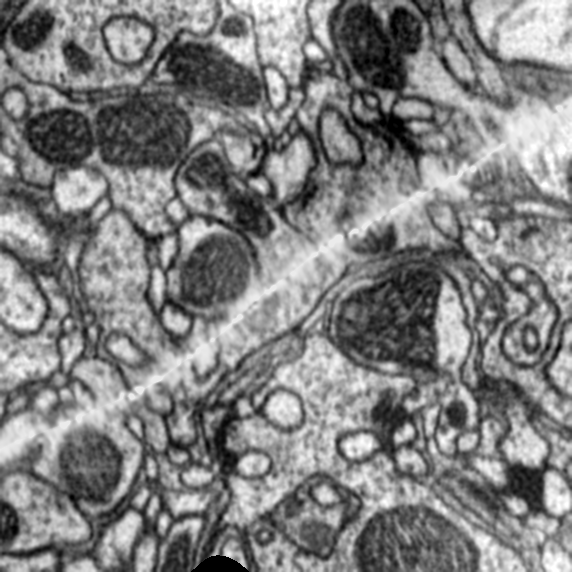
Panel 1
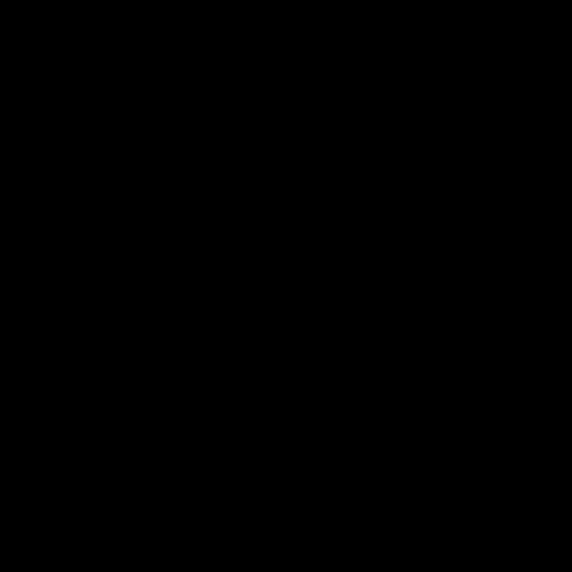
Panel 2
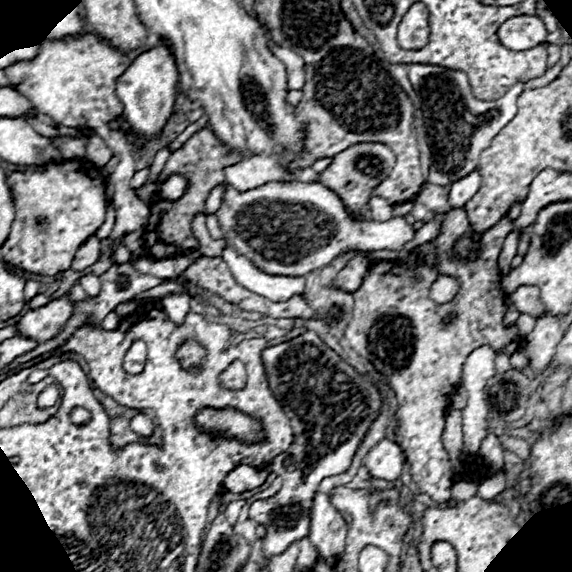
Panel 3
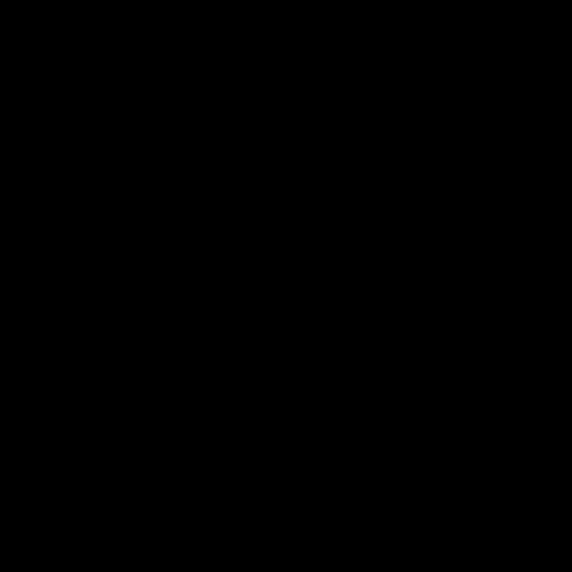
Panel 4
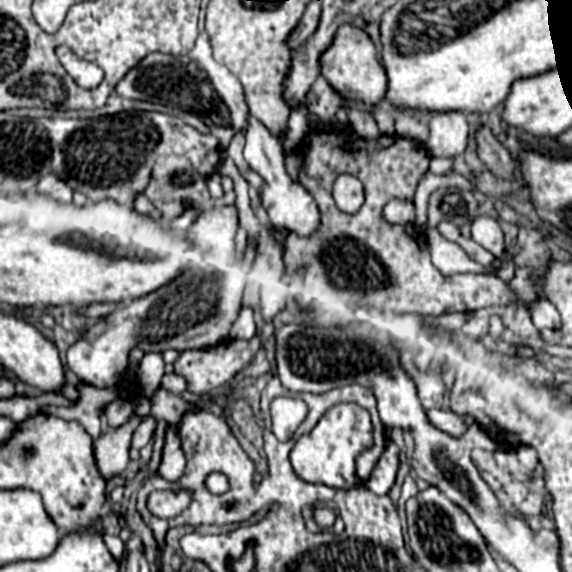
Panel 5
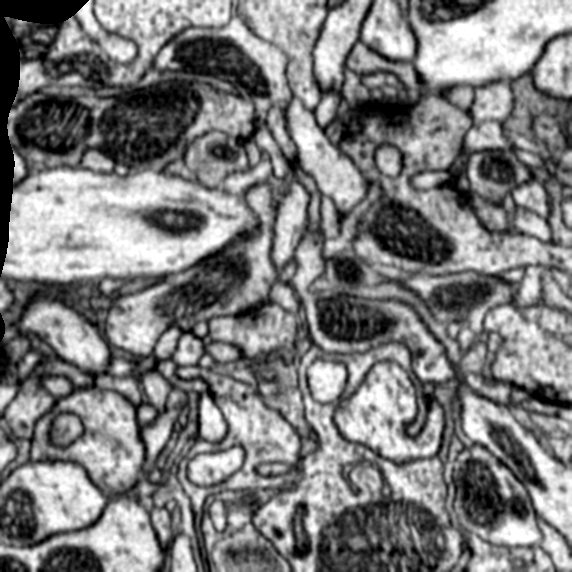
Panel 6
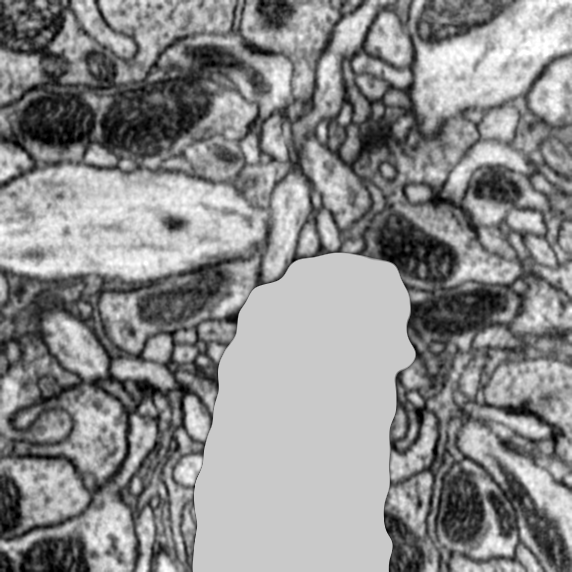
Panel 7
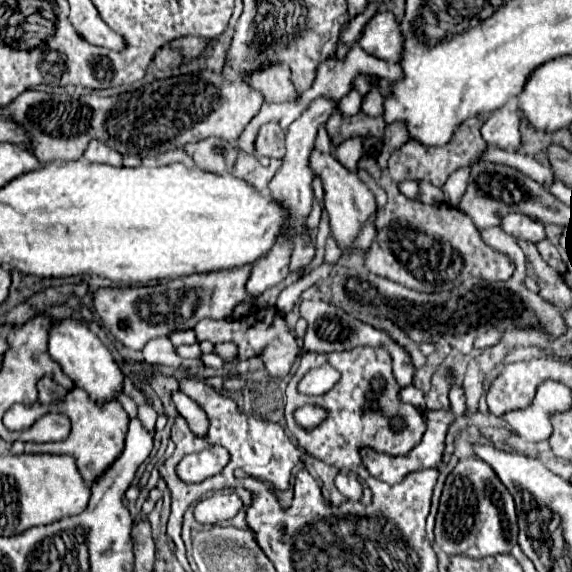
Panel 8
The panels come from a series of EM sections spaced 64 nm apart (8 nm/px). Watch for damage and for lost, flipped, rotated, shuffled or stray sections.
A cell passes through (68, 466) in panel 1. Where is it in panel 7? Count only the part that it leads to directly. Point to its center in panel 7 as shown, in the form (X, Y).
(100, 424)

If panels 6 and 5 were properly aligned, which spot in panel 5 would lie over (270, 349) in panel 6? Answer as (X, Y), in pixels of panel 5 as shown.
(232, 382)

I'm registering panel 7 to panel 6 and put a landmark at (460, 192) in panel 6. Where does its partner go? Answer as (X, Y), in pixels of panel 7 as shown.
(458, 207)

